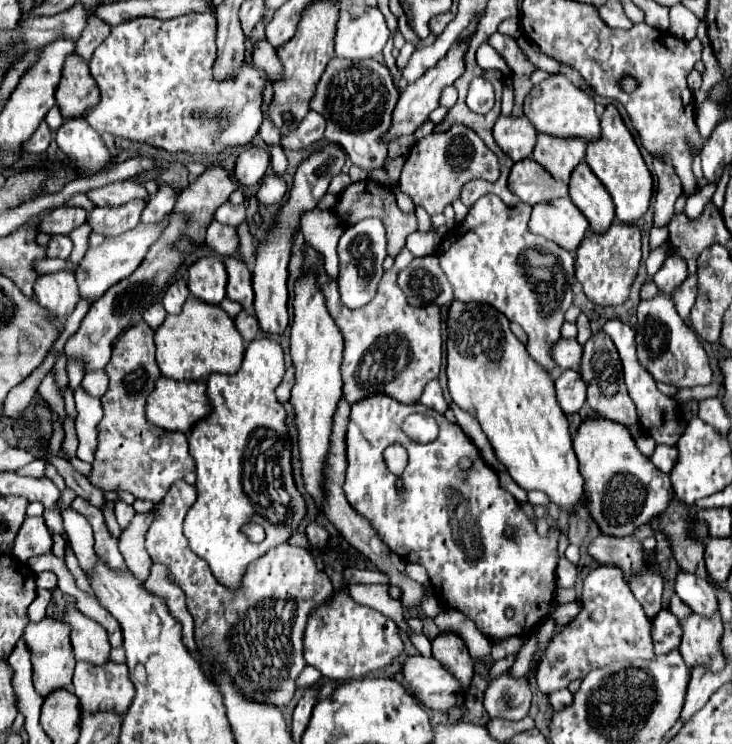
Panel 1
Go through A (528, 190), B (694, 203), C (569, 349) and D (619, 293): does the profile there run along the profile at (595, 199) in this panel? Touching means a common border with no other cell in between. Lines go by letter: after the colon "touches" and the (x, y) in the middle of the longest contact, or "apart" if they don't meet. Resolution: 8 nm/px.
A: touches (567, 188)
B: apart
C: apart
D: touches (603, 231)

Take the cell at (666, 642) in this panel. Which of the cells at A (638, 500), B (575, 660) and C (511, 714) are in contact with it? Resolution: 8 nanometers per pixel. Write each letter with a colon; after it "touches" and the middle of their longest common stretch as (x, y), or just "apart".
A: apart
B: touches (652, 638)
C: apart

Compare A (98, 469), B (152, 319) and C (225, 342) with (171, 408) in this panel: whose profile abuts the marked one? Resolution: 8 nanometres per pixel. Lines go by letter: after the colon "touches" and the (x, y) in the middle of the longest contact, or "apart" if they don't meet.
A: touches (151, 422)
B: apart
C: touches (181, 380)

